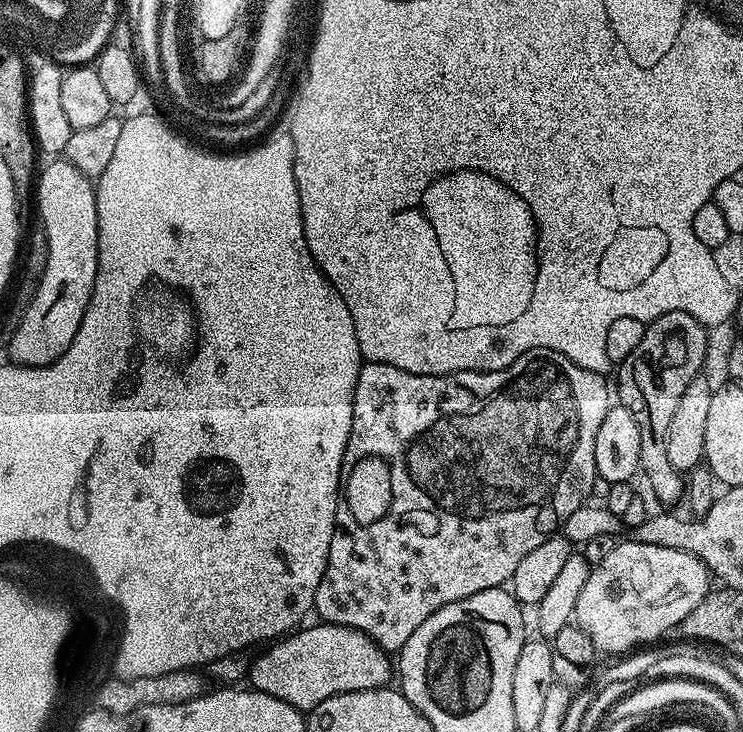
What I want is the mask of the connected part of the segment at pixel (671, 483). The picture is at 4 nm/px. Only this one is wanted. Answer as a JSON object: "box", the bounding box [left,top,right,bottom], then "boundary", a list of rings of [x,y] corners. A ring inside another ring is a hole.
{"box":[614,312,709,505],"boundary":[[[685,312],[662,314],[651,321],[642,334],[642,342],[634,349],[634,354],[618,365],[620,372],[614,380],[614,392],[620,395],[619,407],[634,414],[638,422],[638,435],[642,438],[640,472],[650,480],[661,505],[681,503],[686,492],[686,480],[681,473],[670,466],[670,457],[666,454],[668,427],[674,418],[678,402],[682,402],[682,393],[693,387],[694,378],[701,375],[706,358],[709,329]]]}

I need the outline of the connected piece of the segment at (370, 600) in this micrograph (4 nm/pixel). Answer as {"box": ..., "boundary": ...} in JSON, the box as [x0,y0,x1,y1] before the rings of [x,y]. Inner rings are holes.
{"box":[315,348,610,654],"boundary":[[[532,348],[502,370],[450,372],[447,376],[419,376],[406,370],[398,370],[398,366],[365,363],[358,374],[352,399],[350,438],[346,442],[342,458],[340,496],[336,500],[337,528],[330,542],[330,554],[326,570],[322,574],[322,582],[318,582],[315,615],[320,615],[317,617],[323,623],[353,628],[366,634],[385,652],[396,654],[408,641],[410,634],[414,634],[414,630],[418,630],[418,626],[422,626],[422,622],[426,622],[430,614],[442,610],[442,606],[458,602],[462,598],[470,598],[482,590],[507,585],[514,570],[518,570],[518,562],[522,562],[522,558],[526,558],[530,550],[535,550],[537,546],[542,546],[542,542],[557,535],[570,514],[584,506],[593,495],[592,487],[597,478],[594,438],[598,438],[598,426],[602,426],[602,418],[606,418],[610,407],[610,384],[604,379],[601,373],[586,370],[549,348]],[[371,456],[377,456],[388,463],[388,492],[376,484],[364,484],[364,472],[356,468],[359,464],[366,463]]]}

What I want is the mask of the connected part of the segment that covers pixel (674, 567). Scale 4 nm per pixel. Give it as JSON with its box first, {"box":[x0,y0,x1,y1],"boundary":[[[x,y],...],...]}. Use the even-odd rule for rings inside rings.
{"box":[575,538,710,653],"boundary":[[[628,538],[625,544],[624,541],[617,543],[616,548],[610,550],[609,556],[602,558],[602,562],[589,571],[586,586],[582,586],[582,594],[578,594],[575,627],[582,629],[601,653],[631,653],[641,646],[651,645],[648,643],[659,636],[667,637],[672,628],[680,624],[706,598],[710,591],[708,580],[708,567],[693,552],[646,545]]]}

